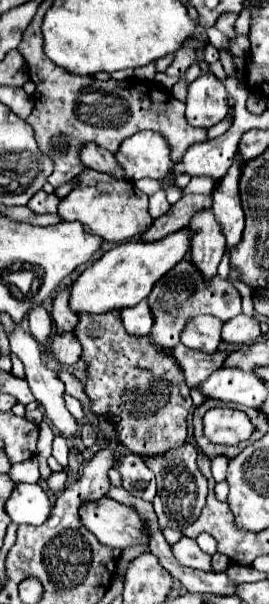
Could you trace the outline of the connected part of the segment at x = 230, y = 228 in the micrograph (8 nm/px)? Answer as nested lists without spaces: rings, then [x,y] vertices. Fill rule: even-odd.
[[[237,150],[237,156],[233,158],[233,168],[229,168],[229,172],[215,184],[213,190],[213,214],[221,224],[223,236],[227,236],[225,238],[227,246],[237,246],[241,242],[241,234],[245,226],[241,200],[239,200],[241,164],[245,164],[245,160]]]

